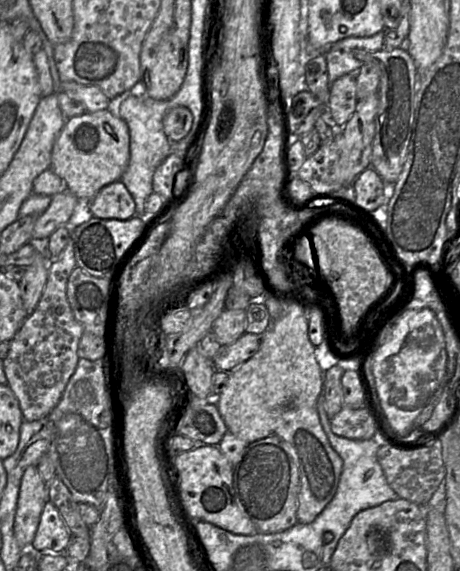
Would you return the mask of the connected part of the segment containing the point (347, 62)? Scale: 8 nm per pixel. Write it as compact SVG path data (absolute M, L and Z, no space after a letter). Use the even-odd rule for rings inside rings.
M380 31L370 37L348 37L332 45L325 54L327 60L328 79L331 84L339 77L358 71L363 62L353 55L354 49L377 51L384 47L385 32Z

